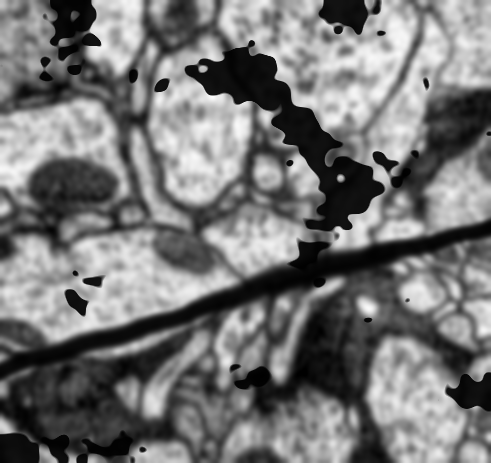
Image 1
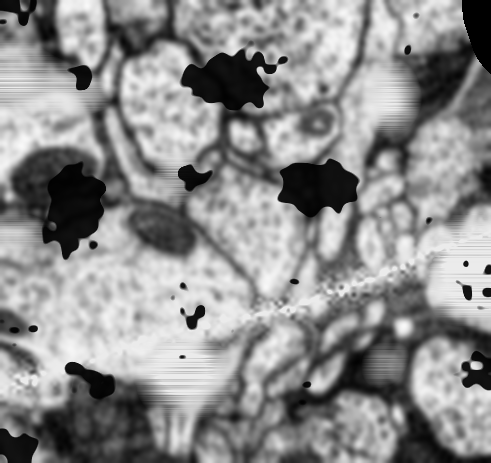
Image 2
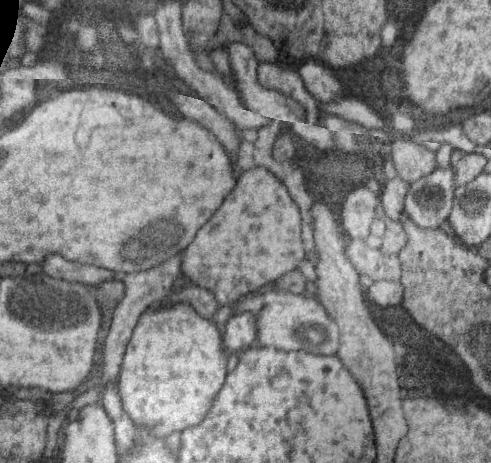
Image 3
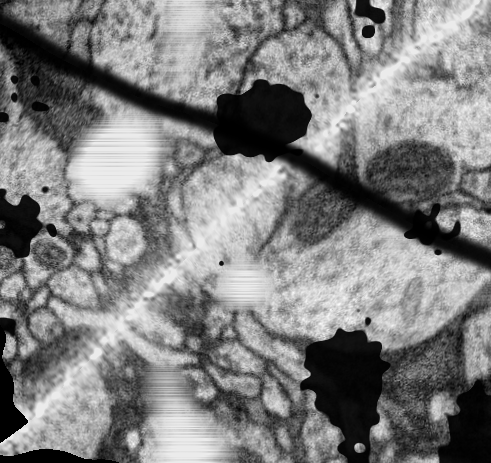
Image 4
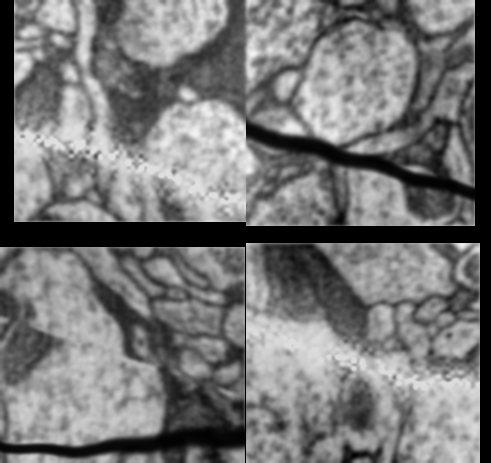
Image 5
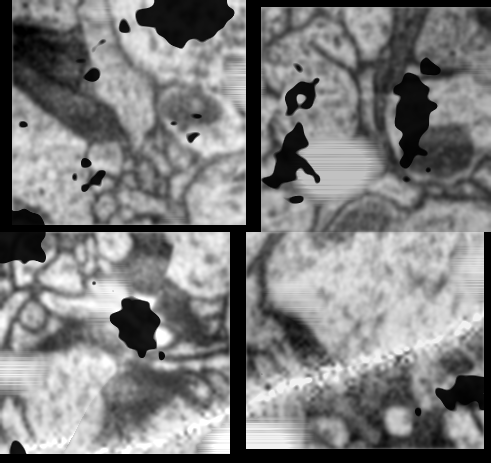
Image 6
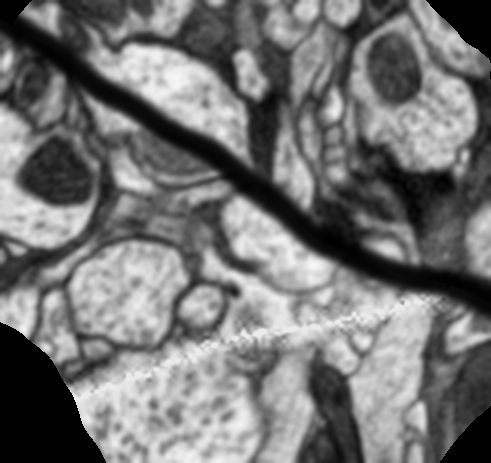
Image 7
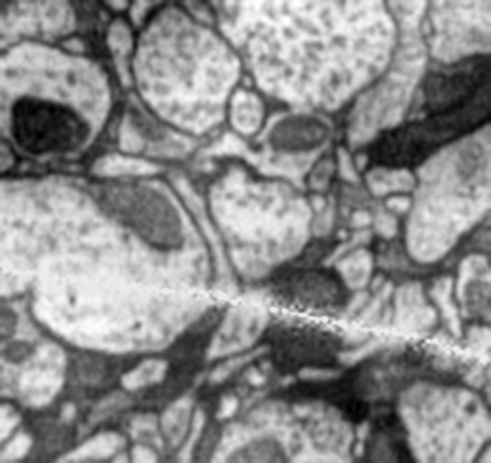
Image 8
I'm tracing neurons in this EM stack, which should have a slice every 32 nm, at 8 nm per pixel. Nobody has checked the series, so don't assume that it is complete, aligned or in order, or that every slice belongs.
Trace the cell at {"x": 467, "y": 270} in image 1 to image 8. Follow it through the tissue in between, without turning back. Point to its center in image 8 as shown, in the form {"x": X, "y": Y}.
{"x": 483, "y": 339}

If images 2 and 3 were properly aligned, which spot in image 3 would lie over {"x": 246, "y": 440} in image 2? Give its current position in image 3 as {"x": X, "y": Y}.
{"x": 235, "y": 22}

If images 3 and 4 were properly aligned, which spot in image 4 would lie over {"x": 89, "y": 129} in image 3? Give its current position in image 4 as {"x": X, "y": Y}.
{"x": 405, "y": 304}

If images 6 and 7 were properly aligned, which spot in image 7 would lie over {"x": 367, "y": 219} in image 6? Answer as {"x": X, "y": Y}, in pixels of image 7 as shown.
{"x": 171, "y": 157}

